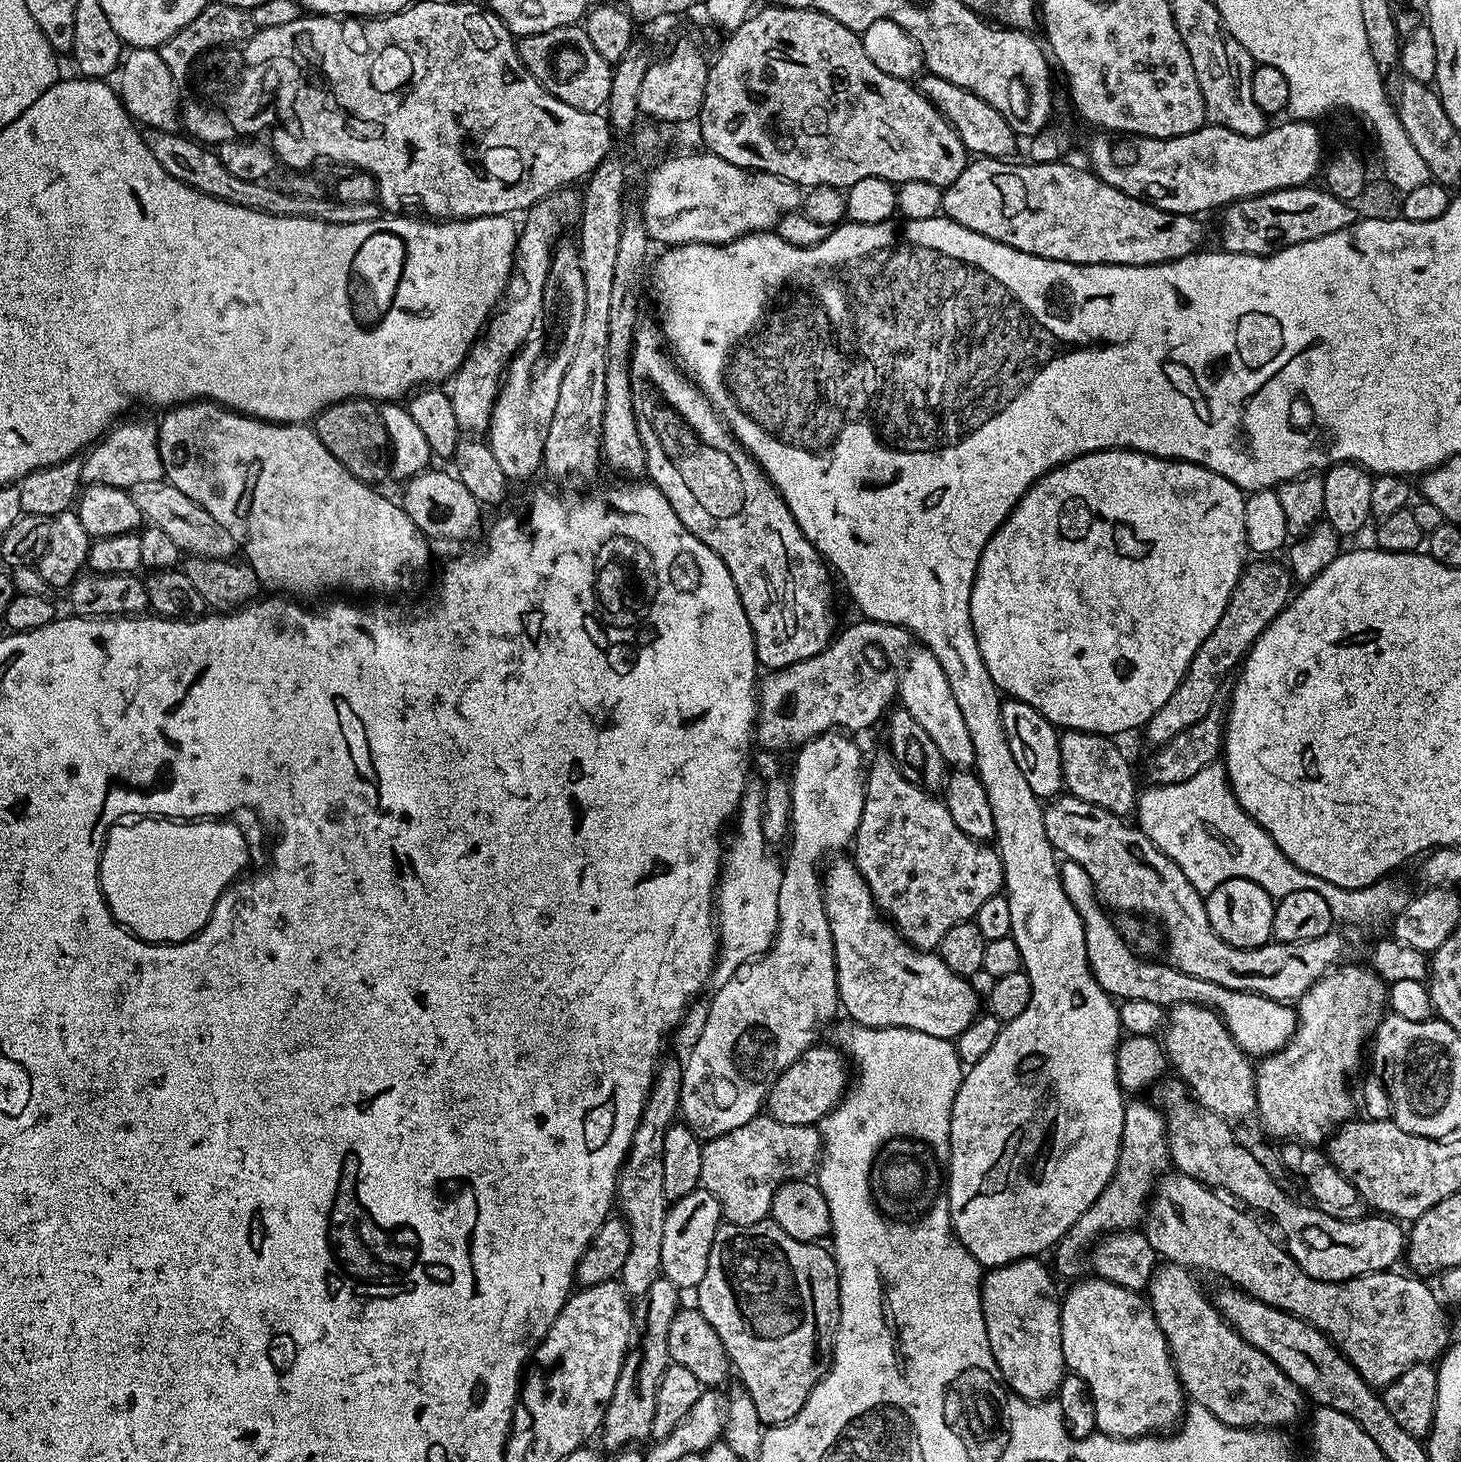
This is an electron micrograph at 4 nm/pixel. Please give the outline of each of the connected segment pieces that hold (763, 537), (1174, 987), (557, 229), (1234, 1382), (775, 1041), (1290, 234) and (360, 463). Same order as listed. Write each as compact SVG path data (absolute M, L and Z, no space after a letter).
M644 326L637 327L631 365L633 408L645 448L647 479L656 485L656 489L666 498L666 502L670 502L670 506L674 510L674 514L678 514L682 526L686 526L686 530L690 530L690 534L694 534L694 538L698 538L698 542L710 546L710 550L714 550L714 554L718 554L718 558L722 558L726 570L730 570L730 578L734 578L734 586L742 598L742 610L746 610L746 618L750 622L750 630L754 634L754 646L756 647L756 658L759 667L764 670L775 670L777 668L788 668L792 664L797 664L799 660L808 660L814 654L818 654L823 648L828 647L834 639L834 633L837 631L836 612L832 609L832 584L828 581L828 572L830 576L829 565L822 559L815 546L802 534L794 514L790 514L790 510L780 496L779 490L768 481L768 476L760 469L760 465L741 448L740 443L732 435L720 413L708 403L695 383L689 382L675 367L672 369L668 365L669 353L667 351L664 353L660 349L662 340L657 333L656 336Z
M1064 860L1060 864L1060 877L1070 902L1076 905L1084 923L1088 964L1098 986L1102 986L1102 990L1106 990L1109 996L1120 1002L1154 1002L1165 1010L1173 1008L1175 1004L1201 1004L1204 1008L1211 1008L1224 1019L1234 1042L1238 1042L1238 1046L1249 1058L1272 1056L1291 1042L1296 1032L1295 1007L1258 994L1230 990L1226 986L1206 982L1206 978L1194 978L1178 970L1170 962L1152 964L1156 962L1137 954L1132 945L1124 941L1121 929L1112 925L1111 918L1107 916L1109 913L1096 895L1090 874L1086 874L1086 870L1078 866L1078 862Z
M569 186L552 192L542 198L534 207L528 209L524 229L518 232L518 259L514 268L520 271L520 281L515 284L502 303L489 316L487 324L477 336L468 357L460 364L456 375L451 377L450 406L454 406L454 418L458 418L458 426L464 434L484 434L490 426L490 418L494 414L496 399L500 386L504 382L508 365L520 352L537 327L544 310L546 282L552 265L552 254L561 243L564 231L575 225L582 213L582 196L575 187Z
M1164 1262L1157 1267L1156 1272L1152 1276L1151 1282L1146 1289L1146 1299L1152 1305L1152 1313L1154 1318L1158 1318L1158 1326L1162 1326L1162 1334L1168 1343L1168 1349L1172 1351L1172 1365L1176 1367L1176 1373L1180 1379L1180 1384L1184 1387L1187 1399L1193 1404L1201 1404L1206 1406L1206 1410L1210 1410L1210 1414L1214 1414L1214 1418L1218 1418L1222 1422L1226 1422L1226 1426L1231 1428L1267 1428L1269 1430L1284 1430L1287 1424L1292 1424L1300 1416L1300 1411L1306 1405L1306 1397L1294 1382L1290 1382L1290 1378L1282 1370L1278 1370L1278 1366L1274 1366L1274 1362L1270 1358L1266 1358L1266 1354L1262 1354L1262 1350L1258 1350L1258 1346L1250 1346L1250 1342L1246 1342L1242 1337L1233 1330L1232 1325L1220 1315L1220 1311L1216 1309L1215 1303L1211 1299L1204 1297L1202 1289L1196 1285L1197 1277L1190 1274L1189 1269L1183 1268L1180 1264Z
M840 730L824 732L820 736L815 736L805 744L800 745L795 753L796 765L790 771L790 783L792 785L792 819L790 821L790 840L792 845L788 848L788 861L785 859L782 864L782 882L778 890L778 926L776 927L776 938L772 942L772 947L762 956L757 956L755 960L738 966L734 974L725 984L719 985L712 996L712 1005L708 1008L708 1017L704 1020L704 1025L700 1028L700 1033L696 1036L696 1041L692 1044L692 1049L688 1052L688 1060L683 1061L684 1073L682 1074L682 1090L680 1091L680 1111L683 1123L687 1124L697 1136L701 1138L711 1138L721 1136L730 1130L738 1130L738 1126L746 1126L758 1115L761 1115L765 1107L770 1090L774 1086L776 1079L796 1061L803 1052L808 1051L817 1043L816 1031L820 1024L827 1020L832 1020L840 1008L840 995L838 994L838 982L836 981L836 959L834 958L834 942L830 934L830 922L824 909L824 885L822 883L822 865L825 863L824 855L827 852L836 852L839 848L844 848L853 843L856 838L856 831L862 818L862 806L864 805L864 786L866 783L866 756L860 753L860 748L855 744L851 735L845 734Z
M1316 186L1267 192L1227 205L1222 212L1224 221L1220 224L1223 251L1245 252L1248 256L1270 256L1298 242L1310 242L1356 223L1358 217L1349 201L1334 198L1334 194L1323 187L1312 187Z
M353 398L324 408L316 415L314 431L322 446L326 446L326 450L330 450L330 454L334 454L334 458L338 458L338 462L359 480L376 482L389 467L388 435L377 405L371 400Z

